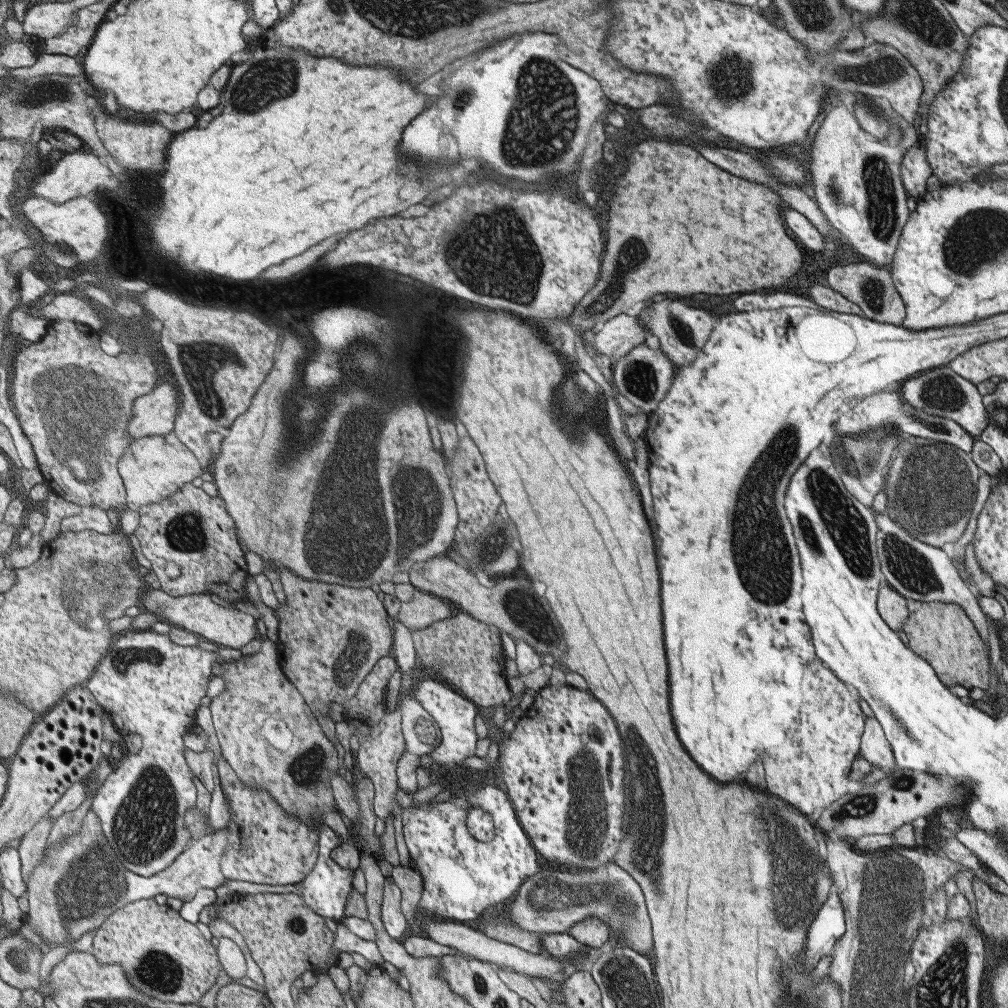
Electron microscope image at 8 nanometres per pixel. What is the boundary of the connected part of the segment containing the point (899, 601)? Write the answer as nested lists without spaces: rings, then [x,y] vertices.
[[[886,583],[879,590],[878,609],[880,617],[895,633],[902,631],[904,622],[910,617],[907,599]]]

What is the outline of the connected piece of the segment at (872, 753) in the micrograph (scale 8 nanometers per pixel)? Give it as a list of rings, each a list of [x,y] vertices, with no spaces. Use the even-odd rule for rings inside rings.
[[[867,717],[866,733],[863,735],[862,750],[859,752],[874,768],[887,770],[896,768],[895,753],[885,735],[883,725],[874,717]]]

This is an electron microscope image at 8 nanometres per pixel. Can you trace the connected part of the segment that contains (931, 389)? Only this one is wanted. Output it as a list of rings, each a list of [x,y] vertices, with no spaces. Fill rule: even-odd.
[[[948,366],[936,367],[918,378],[908,379],[908,384],[903,384],[901,393],[906,397],[908,404],[922,408],[924,412],[931,413],[932,416],[955,420],[973,435],[982,434],[990,424],[988,410],[983,403],[983,395],[979,393],[976,384],[962,378]]]

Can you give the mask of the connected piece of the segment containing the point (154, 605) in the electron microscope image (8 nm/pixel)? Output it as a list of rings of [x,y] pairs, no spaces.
[[[161,588],[148,594],[146,604],[148,604],[148,608],[152,612],[156,612],[164,621],[169,622],[171,625],[200,634],[206,640],[223,644],[230,648],[244,648],[252,640],[261,637],[258,624],[256,624],[256,619],[252,617],[252,614],[218,604],[213,599],[213,594],[190,594],[188,596],[177,597],[172,596],[172,594]]]

